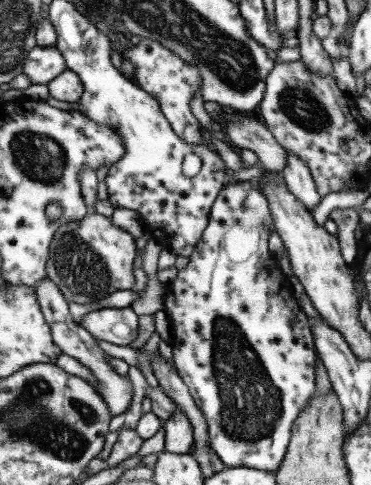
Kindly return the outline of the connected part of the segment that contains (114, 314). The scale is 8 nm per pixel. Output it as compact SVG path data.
M131 307L100 308L86 313L79 323L96 339L128 346L138 335L138 316Z

